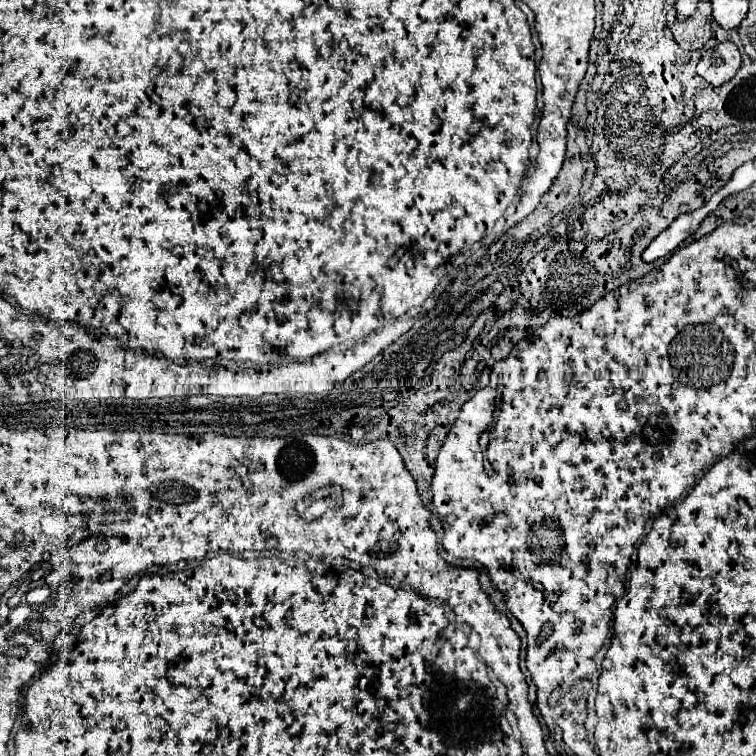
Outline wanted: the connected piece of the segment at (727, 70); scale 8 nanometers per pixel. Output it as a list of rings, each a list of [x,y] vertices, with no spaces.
[[[724,41],[704,51],[698,61],[698,75],[706,79],[710,85],[722,85],[730,81],[738,69],[740,69],[740,49],[730,41]]]

